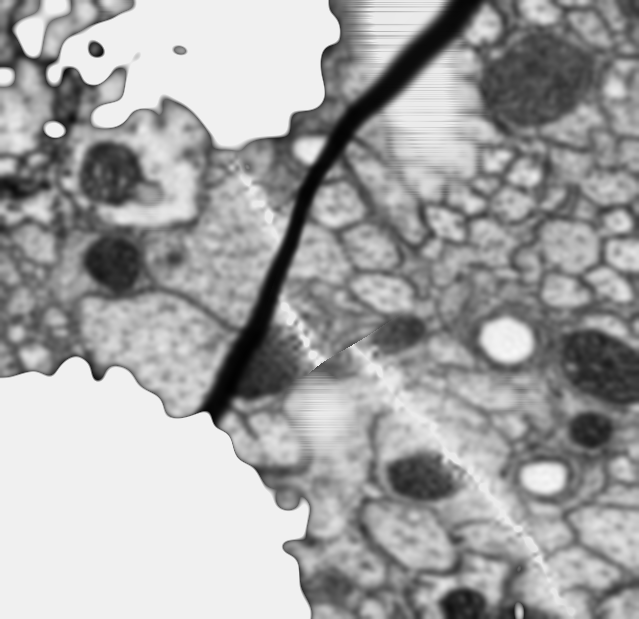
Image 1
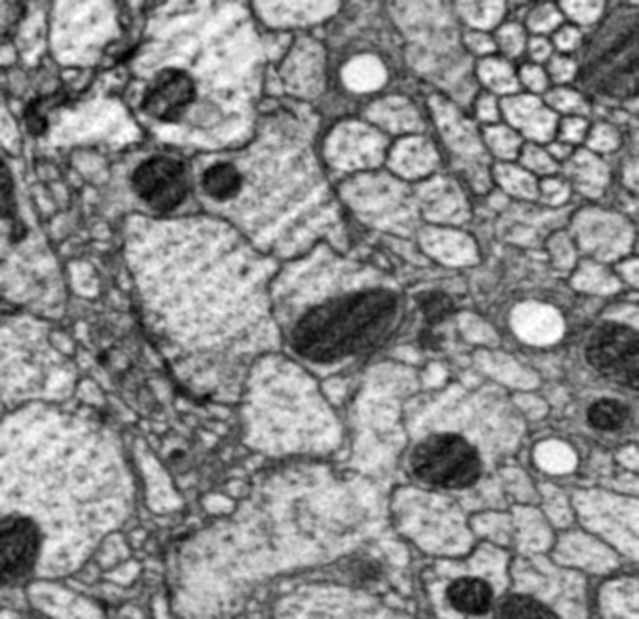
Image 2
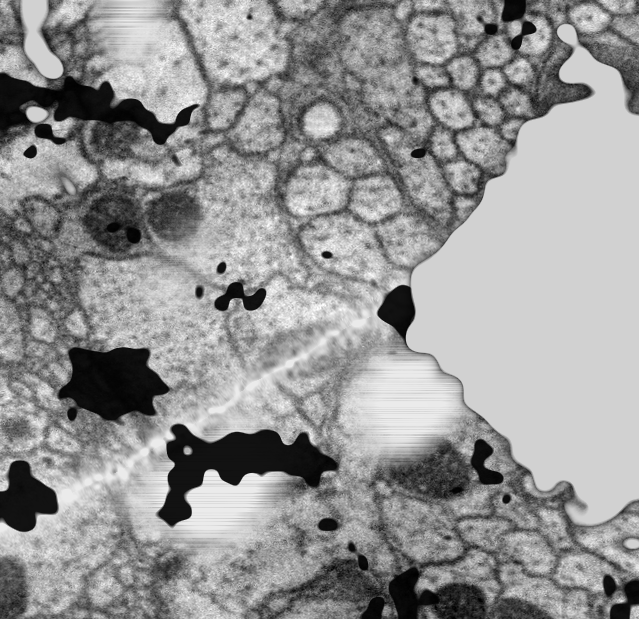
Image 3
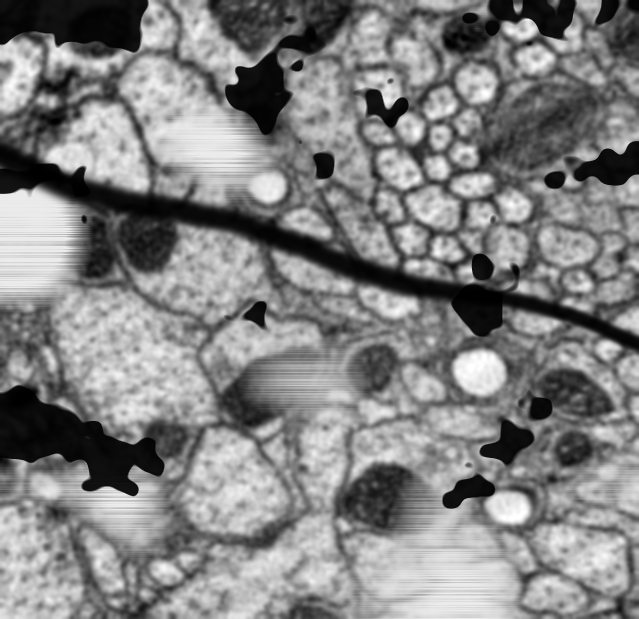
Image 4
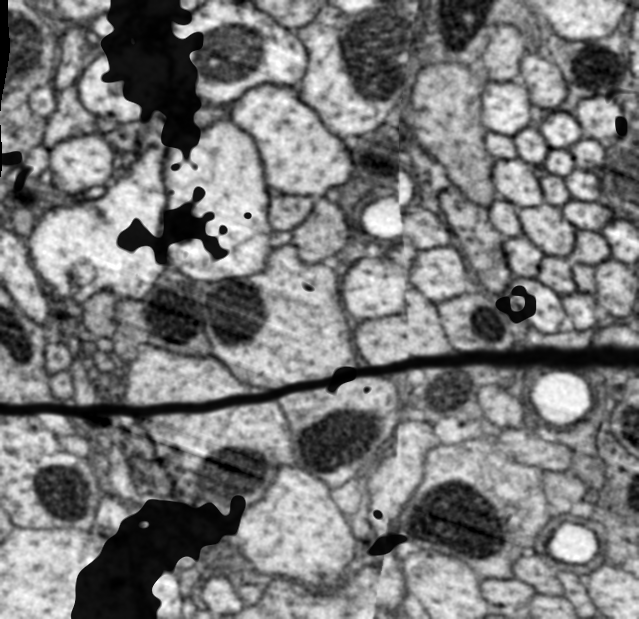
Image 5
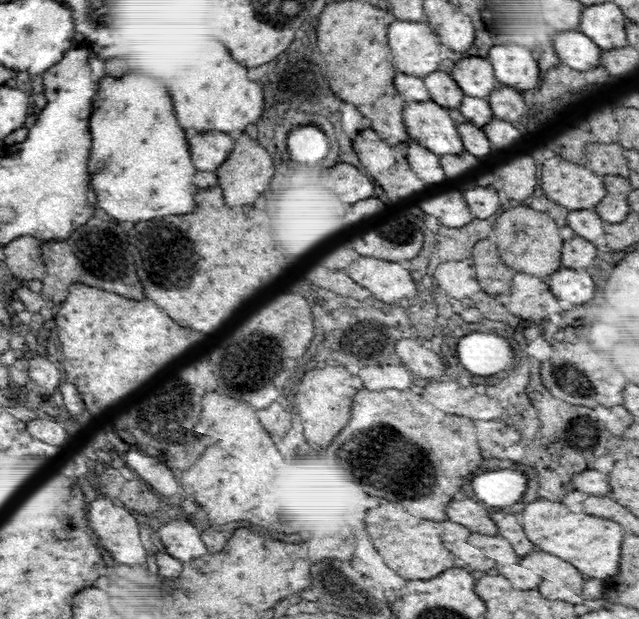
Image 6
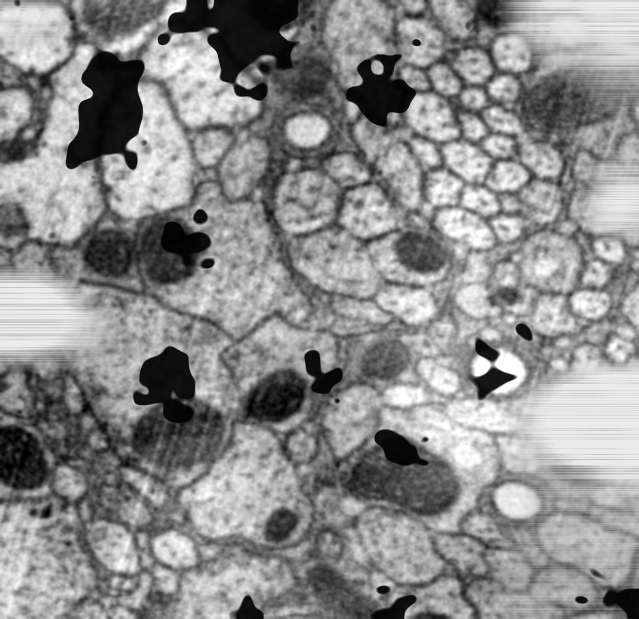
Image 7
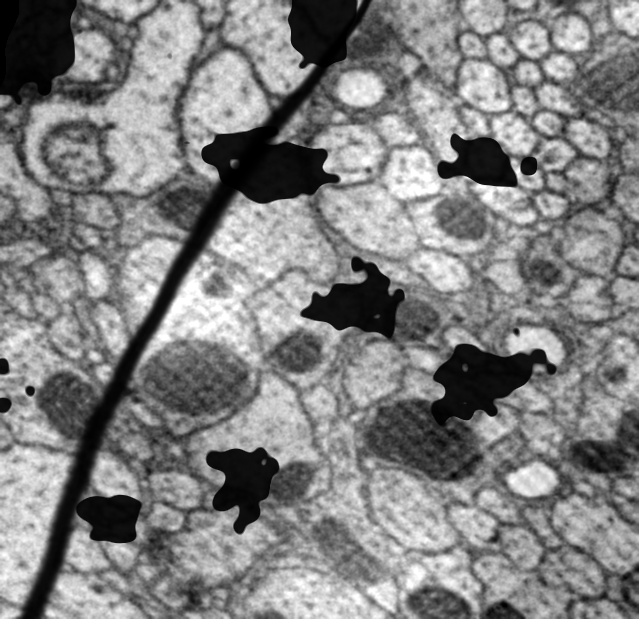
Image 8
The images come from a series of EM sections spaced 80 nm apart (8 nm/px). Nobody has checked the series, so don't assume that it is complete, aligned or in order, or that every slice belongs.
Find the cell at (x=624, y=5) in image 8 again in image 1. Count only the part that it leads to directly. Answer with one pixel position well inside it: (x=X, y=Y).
(x=539, y=10)

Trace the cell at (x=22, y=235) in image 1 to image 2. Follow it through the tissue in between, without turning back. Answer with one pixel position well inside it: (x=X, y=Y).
(x=93, y=166)

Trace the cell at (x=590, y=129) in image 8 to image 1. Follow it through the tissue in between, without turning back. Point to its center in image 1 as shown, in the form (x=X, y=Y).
(x=528, y=173)

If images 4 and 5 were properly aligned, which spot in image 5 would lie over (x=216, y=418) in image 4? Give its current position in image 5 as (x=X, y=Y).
(x=289, y=455)

